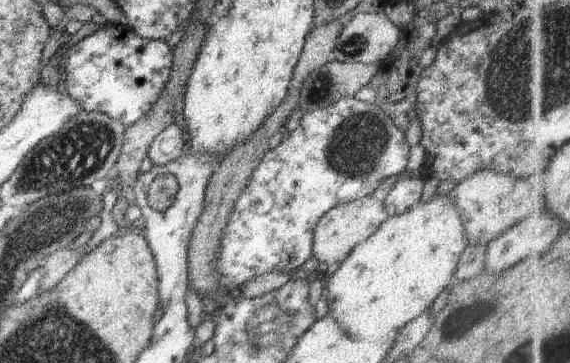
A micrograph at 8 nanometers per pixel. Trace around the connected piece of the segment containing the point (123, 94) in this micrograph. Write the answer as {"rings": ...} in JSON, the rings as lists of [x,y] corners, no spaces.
{"rings":[[[106,24],[93,35],[77,41],[77,45],[69,45],[69,49],[61,53],[60,66],[65,67],[67,94],[85,112],[105,113],[127,128],[147,115],[163,94],[173,68],[173,51],[165,40],[149,41],[136,35],[127,25]]]}

